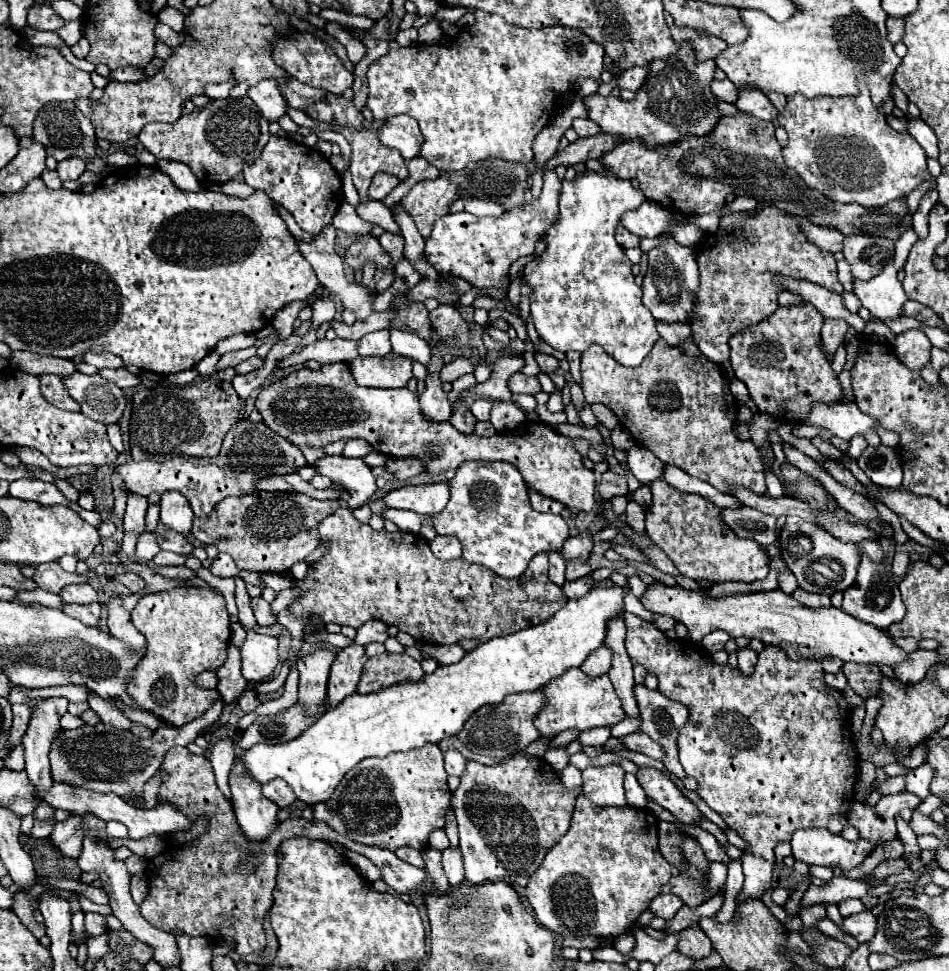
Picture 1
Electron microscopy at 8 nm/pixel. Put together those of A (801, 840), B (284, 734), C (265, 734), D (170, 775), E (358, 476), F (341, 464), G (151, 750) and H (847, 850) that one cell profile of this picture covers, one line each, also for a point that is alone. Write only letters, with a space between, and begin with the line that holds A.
A H
B C
D
E F
G

